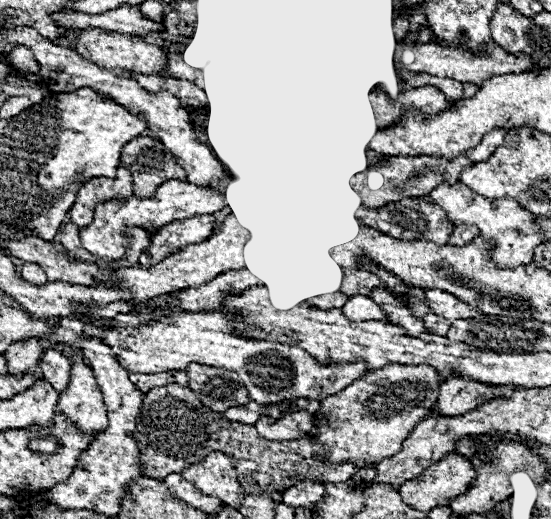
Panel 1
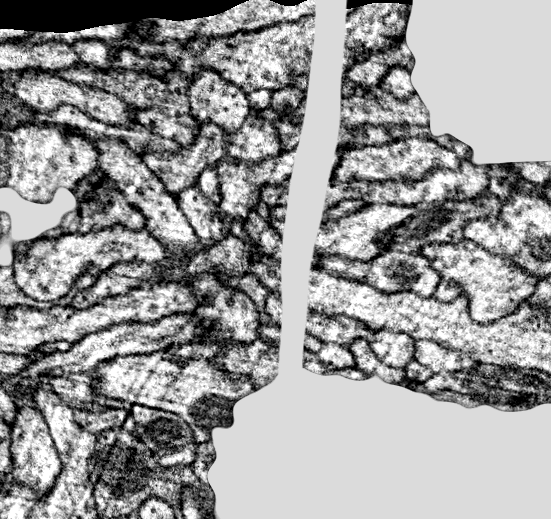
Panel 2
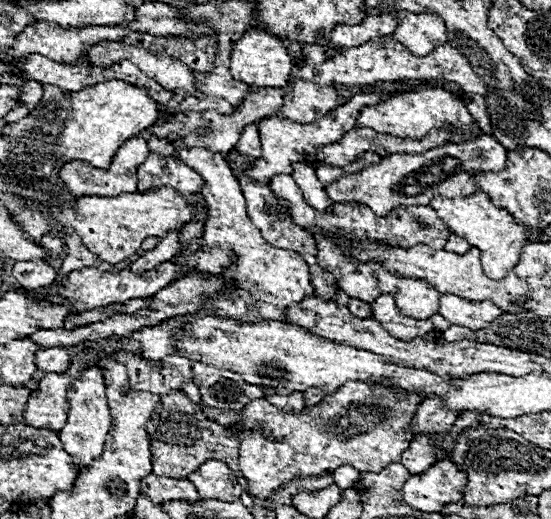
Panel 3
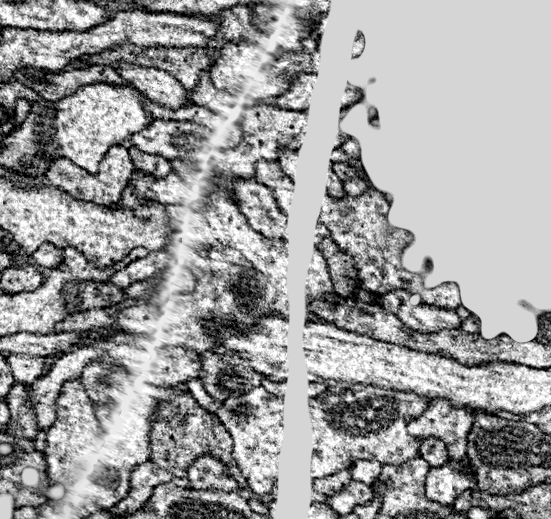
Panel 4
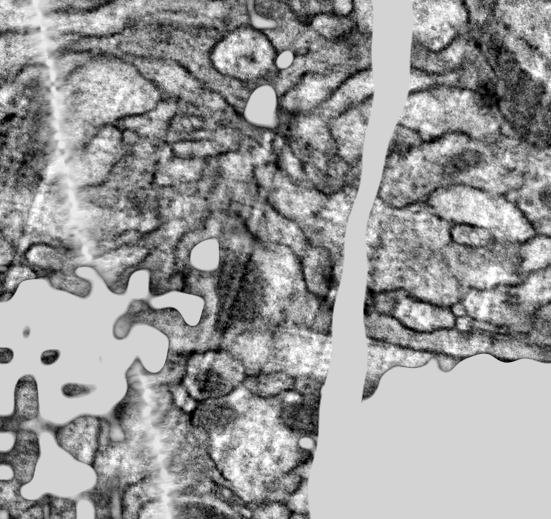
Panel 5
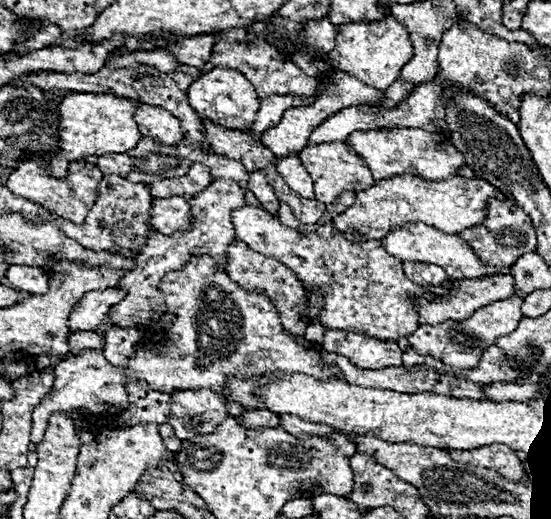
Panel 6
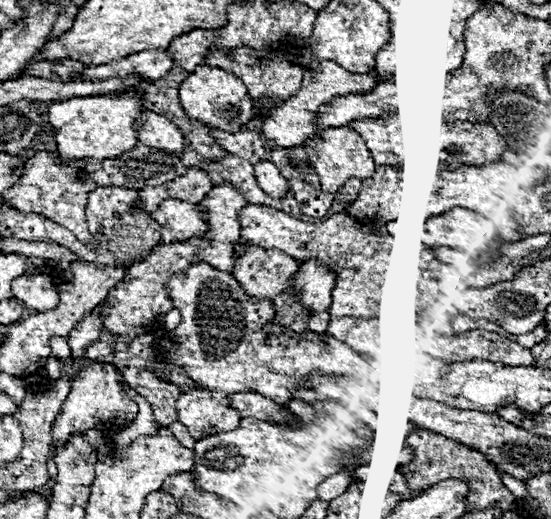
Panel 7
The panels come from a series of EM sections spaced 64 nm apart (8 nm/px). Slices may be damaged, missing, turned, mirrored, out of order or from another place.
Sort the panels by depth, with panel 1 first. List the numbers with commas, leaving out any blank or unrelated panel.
1, 2, 3, 4, 5, 6, 7

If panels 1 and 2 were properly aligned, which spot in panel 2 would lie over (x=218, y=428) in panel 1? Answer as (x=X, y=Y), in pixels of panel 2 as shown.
(x=158, y=469)

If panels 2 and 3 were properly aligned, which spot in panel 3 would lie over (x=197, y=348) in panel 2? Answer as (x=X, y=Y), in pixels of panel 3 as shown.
(x=249, y=306)

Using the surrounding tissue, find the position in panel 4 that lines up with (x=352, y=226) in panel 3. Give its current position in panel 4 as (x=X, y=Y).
(x=366, y=218)

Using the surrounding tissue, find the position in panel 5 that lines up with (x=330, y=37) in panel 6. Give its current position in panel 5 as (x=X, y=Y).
(x=348, y=0)

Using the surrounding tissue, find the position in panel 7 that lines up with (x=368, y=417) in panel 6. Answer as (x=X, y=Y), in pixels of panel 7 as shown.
(x=425, y=389)

